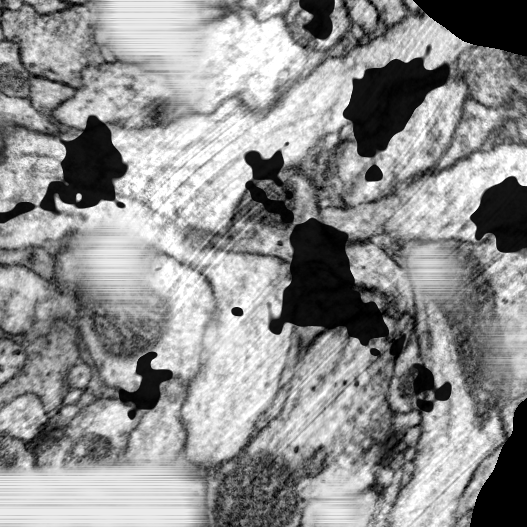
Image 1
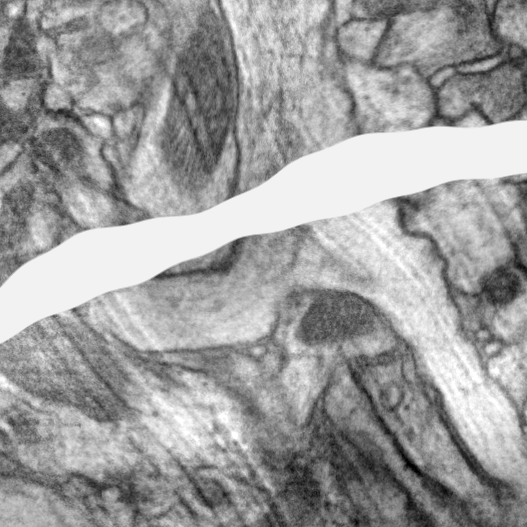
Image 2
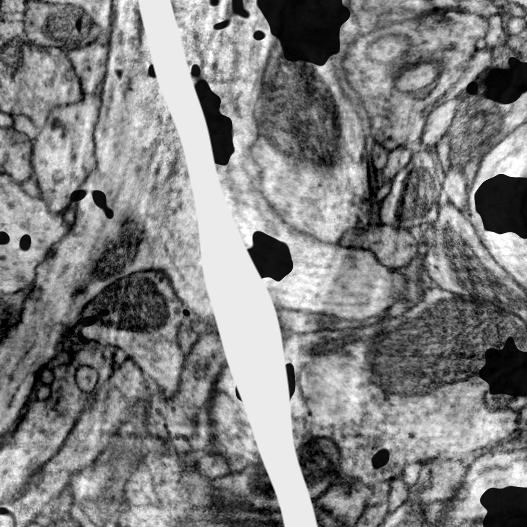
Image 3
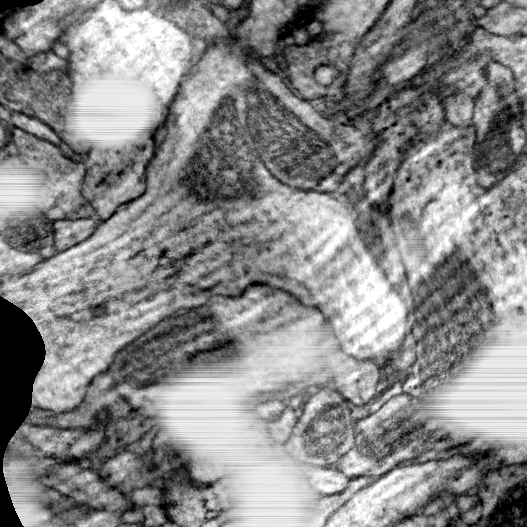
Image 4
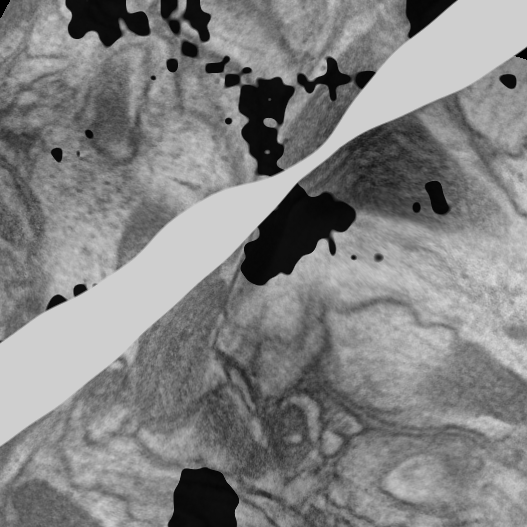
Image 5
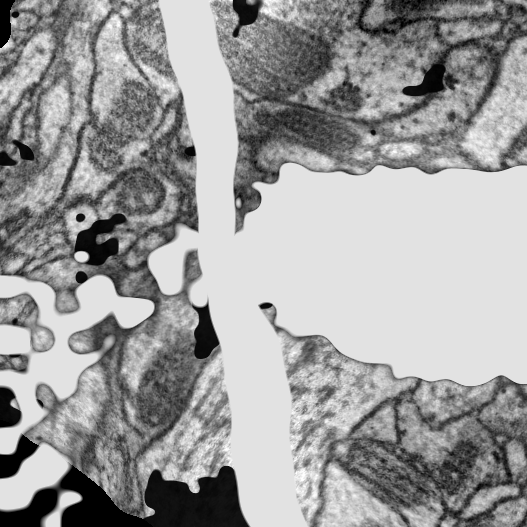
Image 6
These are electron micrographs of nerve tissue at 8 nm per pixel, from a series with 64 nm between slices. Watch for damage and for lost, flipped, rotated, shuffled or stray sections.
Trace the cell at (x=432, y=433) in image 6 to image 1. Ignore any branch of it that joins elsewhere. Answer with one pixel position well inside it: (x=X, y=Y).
(x=53, y=48)

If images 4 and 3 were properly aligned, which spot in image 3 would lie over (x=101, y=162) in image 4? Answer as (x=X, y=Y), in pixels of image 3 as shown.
(x=49, y=153)

